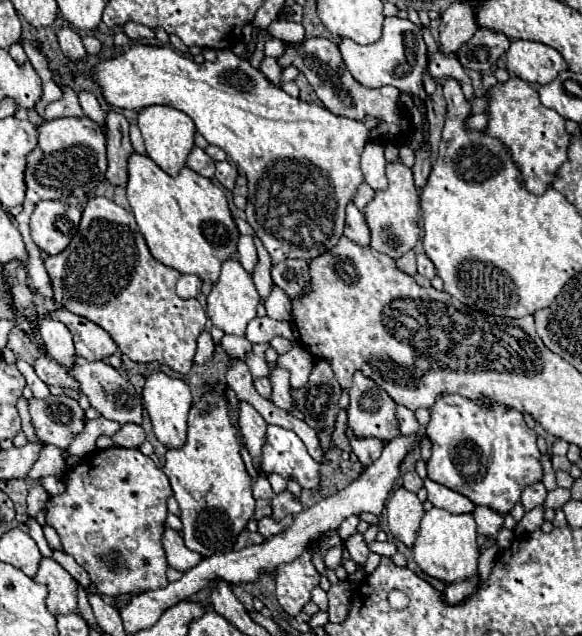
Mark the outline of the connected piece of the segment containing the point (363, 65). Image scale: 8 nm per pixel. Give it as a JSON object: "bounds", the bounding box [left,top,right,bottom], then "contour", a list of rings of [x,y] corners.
{"bounds":[338,17,426,97],"contour":[[[386,17],[382,28],[382,37],[372,45],[358,45],[352,39],[342,37],[338,43],[342,61],[350,75],[364,87],[384,87],[394,85],[396,89],[410,93],[410,97],[424,97],[422,89],[422,73],[426,71],[426,45],[420,29],[400,17]]]}

